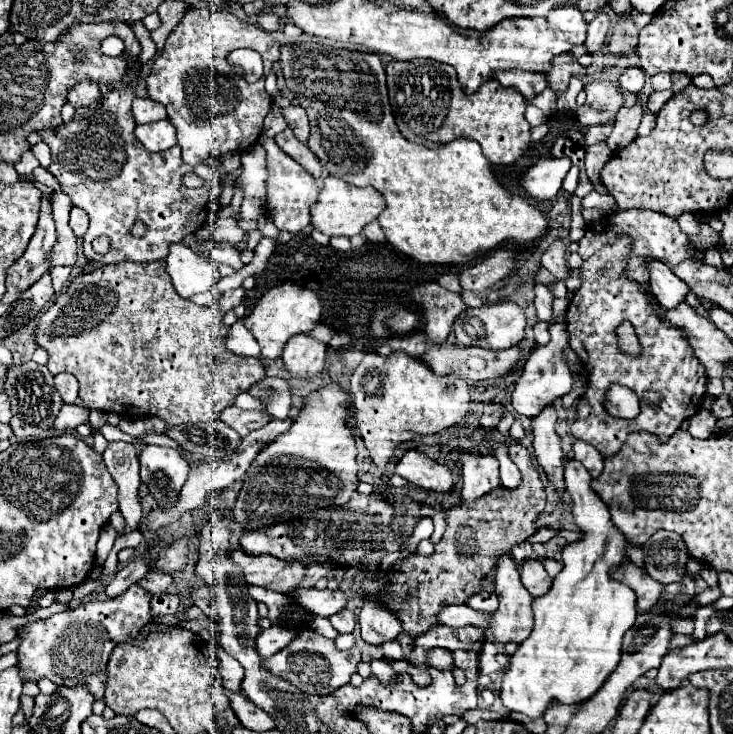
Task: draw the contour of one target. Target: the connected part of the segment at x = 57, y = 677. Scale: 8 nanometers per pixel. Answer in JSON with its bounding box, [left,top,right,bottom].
[17,584,151,700]

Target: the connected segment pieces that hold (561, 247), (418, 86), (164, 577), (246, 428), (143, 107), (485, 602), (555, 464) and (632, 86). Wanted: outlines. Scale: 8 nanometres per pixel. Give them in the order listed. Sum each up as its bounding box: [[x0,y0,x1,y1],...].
[[541,238,569,280],[385,60,529,164],[139,572,173,596],[221,406,271,436],[133,98,167,124],[467,592,497,610],[531,406,563,490],[619,66,645,92]]

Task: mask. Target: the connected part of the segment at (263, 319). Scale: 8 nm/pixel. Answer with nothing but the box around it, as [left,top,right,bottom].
[245,284,321,358]

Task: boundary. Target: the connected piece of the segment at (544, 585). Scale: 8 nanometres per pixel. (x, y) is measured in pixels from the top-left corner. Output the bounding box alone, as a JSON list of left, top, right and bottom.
[521,560,551,596]

